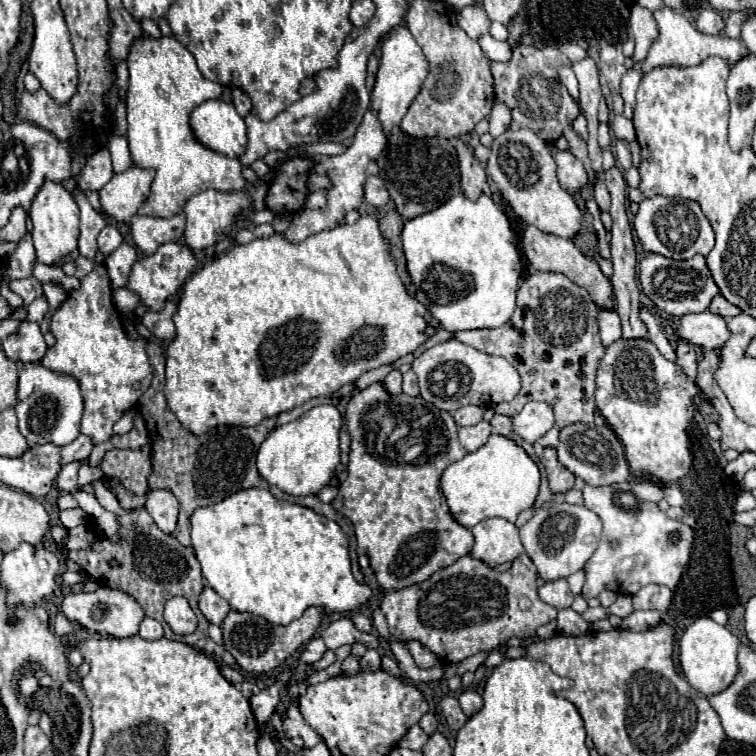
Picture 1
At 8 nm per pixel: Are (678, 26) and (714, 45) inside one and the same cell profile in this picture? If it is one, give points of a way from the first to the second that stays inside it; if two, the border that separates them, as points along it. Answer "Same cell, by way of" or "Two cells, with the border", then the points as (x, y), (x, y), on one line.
Same cell, by way of (696, 40)

